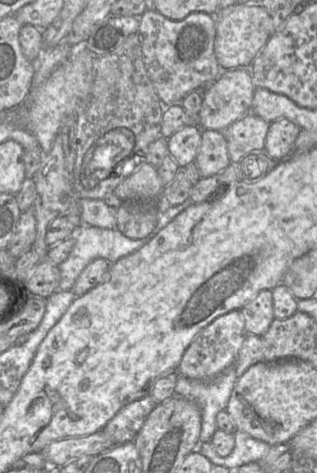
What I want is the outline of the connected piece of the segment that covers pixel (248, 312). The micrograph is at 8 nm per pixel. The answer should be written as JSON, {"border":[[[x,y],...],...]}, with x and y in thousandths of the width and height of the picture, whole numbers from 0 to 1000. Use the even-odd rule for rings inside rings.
{"border":[[[826,613],[757,653],[779,706],[826,710],[861,681],[861,624],[855,613]]]}

